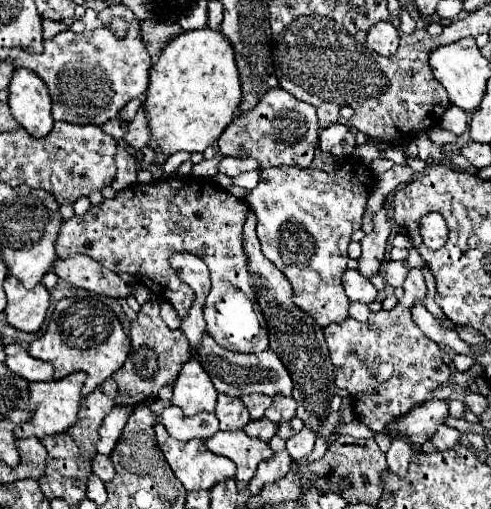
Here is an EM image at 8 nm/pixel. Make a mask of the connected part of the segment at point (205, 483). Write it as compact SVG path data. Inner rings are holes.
M163 423L155 425L155 435L157 435L157 443L169 463L169 467L173 469L175 477L183 483L183 487L187 491L199 491L199 489L213 489L213 485L227 481L227 479L235 479L235 463L227 457L215 455L205 447L205 441L193 439L193 441L175 441L167 429L163 429Z

